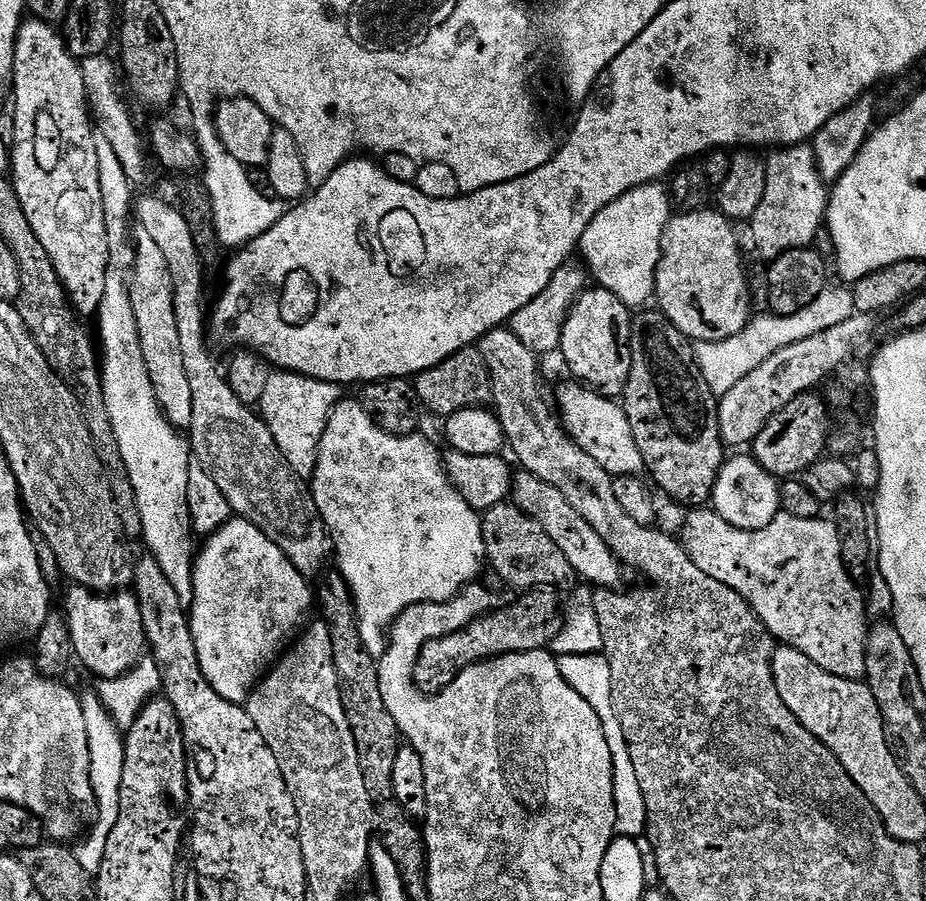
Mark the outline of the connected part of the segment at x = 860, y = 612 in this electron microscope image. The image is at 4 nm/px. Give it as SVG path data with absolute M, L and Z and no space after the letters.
M700 506L689 512L692 513L684 520L682 543L684 549L690 554L694 566L698 566L698 570L702 570L702 574L710 574L710 578L714 578L718 582L726 582L726 586L730 586L730 590L738 590L738 594L742 594L744 601L752 607L752 612L758 614L758 618L766 626L768 633L777 641L783 642L787 647L796 648L802 654L806 654L806 658L810 658L810 662L822 666L822 670L847 680L865 679L866 642L870 638L870 624L868 628L868 620L864 617L864 596L856 589L859 588L857 581L853 580L851 574L846 570L844 559L842 558L840 535L831 519L807 520L806 518L794 518L793 516L781 514L774 518L774 522L770 522L770 526L751 532L750 530L738 530L738 526L730 526L730 522L726 522L726 518L722 518L708 506Z

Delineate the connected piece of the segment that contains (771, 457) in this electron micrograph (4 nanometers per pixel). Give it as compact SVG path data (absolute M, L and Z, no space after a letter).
M815 391L803 392L801 396L796 396L794 402L782 406L770 422L758 434L758 438L750 445L751 455L762 465L768 473L777 478L799 477L815 460L821 459L826 445L830 440L828 432L828 412L829 405L823 395Z

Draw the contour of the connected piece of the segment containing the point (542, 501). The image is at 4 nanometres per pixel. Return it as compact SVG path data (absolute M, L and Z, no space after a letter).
M520 470L512 477L510 500L530 518L537 520L542 530L550 534L550 538L554 538L554 546L558 546L558 550L562 550L562 554L570 558L573 573L584 579L581 581L599 589L614 590L621 585L619 583L625 572L621 560L610 550L610 546L606 546L606 542L602 542L598 530L594 530L594 526L590 526L590 522L586 522L586 518L582 518L582 514L578 514L578 510L574 510L570 502L566 502L562 490L558 490L550 482L542 482L542 478L534 474Z

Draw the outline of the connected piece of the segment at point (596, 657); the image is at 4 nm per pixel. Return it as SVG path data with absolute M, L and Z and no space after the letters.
M566 654L559 657L562 678L594 706L594 714L602 722L606 730L606 738L610 742L610 754L614 758L614 802L616 803L616 830L619 835L640 838L645 835L648 826L648 811L642 798L642 786L638 786L638 774L634 774L634 762L630 758L630 750L626 746L626 738L622 734L622 726L614 710L612 697L612 679L610 678L610 662L603 654Z

